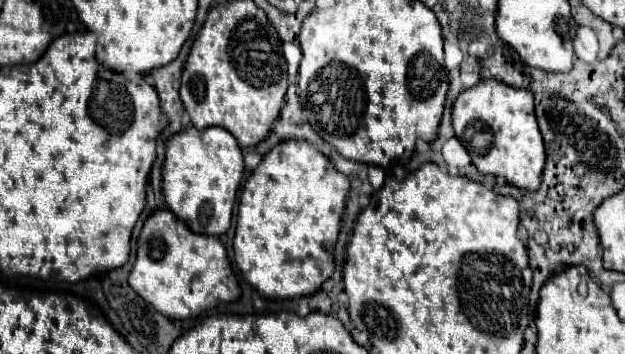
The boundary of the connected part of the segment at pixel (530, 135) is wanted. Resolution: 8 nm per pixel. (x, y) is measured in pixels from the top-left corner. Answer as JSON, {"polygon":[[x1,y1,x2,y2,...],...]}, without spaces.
{"polygon":[[493,78,481,80,473,88,467,88,457,96,457,100,453,102,451,118,453,118,455,136,463,142,465,150,469,152,473,164,477,166,477,170,481,174,503,176,509,184,523,188,523,190,531,190,531,192,539,188,541,172,543,172,543,164,545,164,545,146,543,146,541,132,537,128,531,90,513,88,513,86,507,86,507,84,493,80]]}

